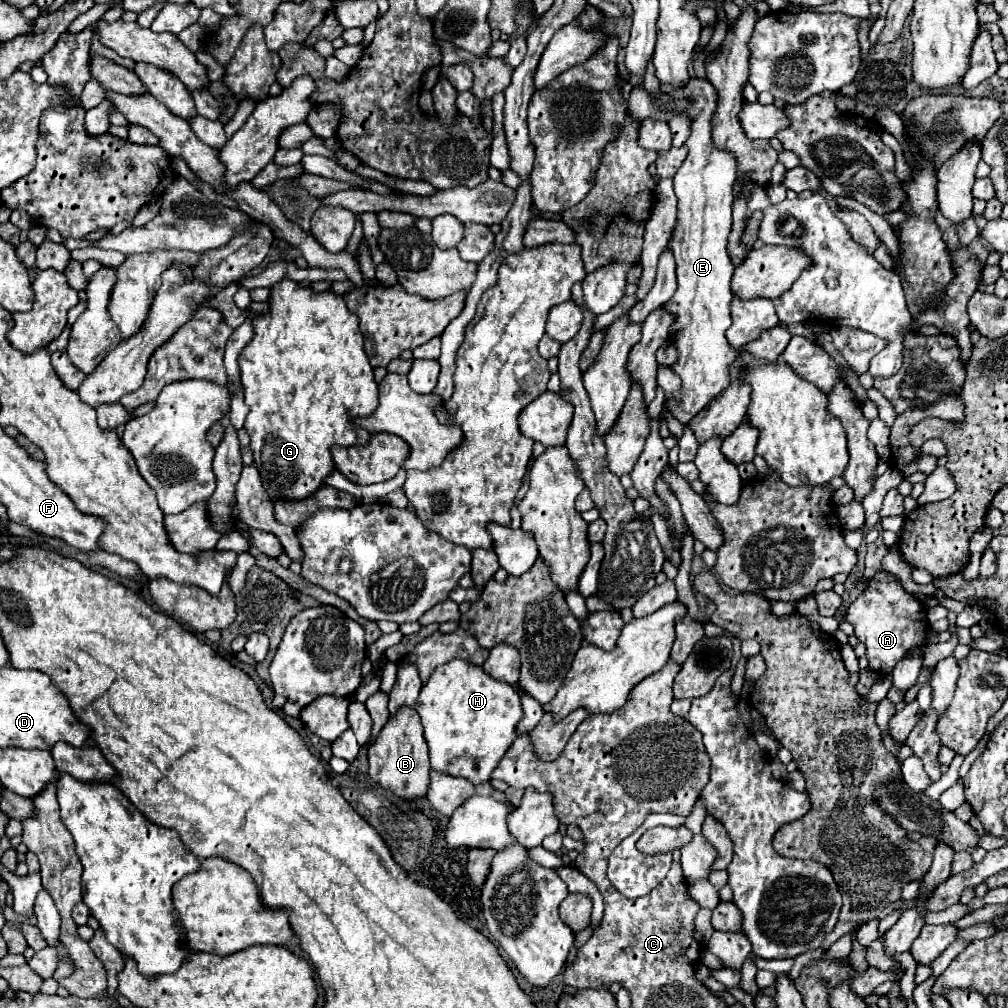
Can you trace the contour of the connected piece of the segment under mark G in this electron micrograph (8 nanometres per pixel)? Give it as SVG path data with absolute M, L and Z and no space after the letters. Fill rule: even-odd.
M284 278L270 288L270 310L252 320L256 336L240 354L240 382L244 388L244 402L250 412L244 428L250 434L250 448L254 450L254 464L260 470L264 488L270 498L302 500L324 486L324 478L334 470L330 446L358 446L366 444L370 432L356 426L356 416L368 416L378 406L378 384L372 366L364 352L364 338L358 330L358 318L348 310L342 296L324 290L314 292L302 284Z

